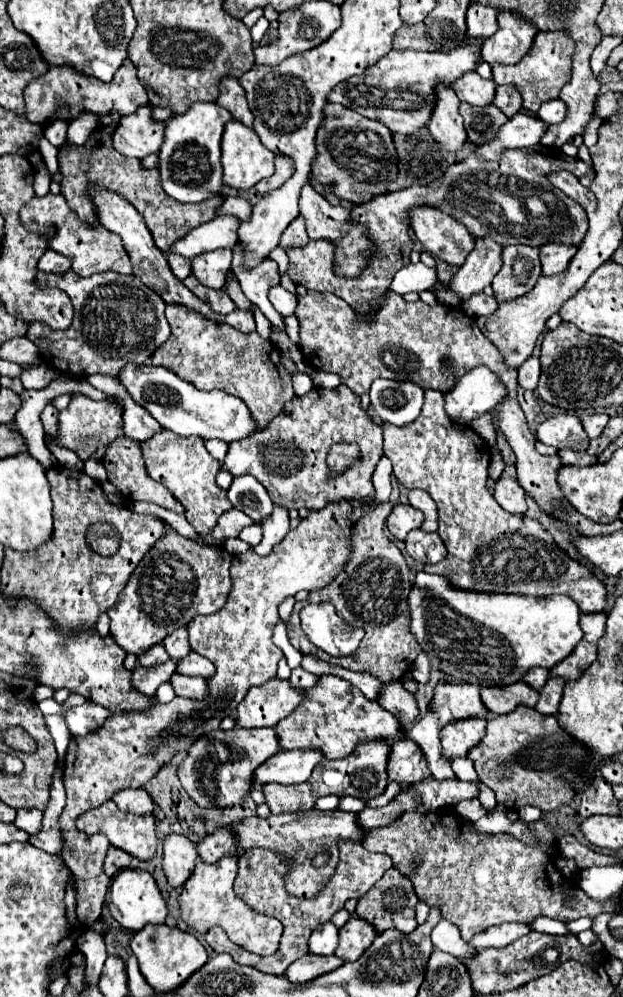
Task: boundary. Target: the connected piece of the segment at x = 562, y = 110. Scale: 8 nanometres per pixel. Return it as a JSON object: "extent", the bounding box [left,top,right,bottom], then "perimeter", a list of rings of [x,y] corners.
{"extent":[538,99,566,125],"perimeter":[[[554,99],[554,101],[546,101],[540,109],[538,109],[538,117],[540,121],[544,121],[546,125],[554,125],[554,123],[560,123],[566,115],[566,105],[560,101],[560,99]]]}

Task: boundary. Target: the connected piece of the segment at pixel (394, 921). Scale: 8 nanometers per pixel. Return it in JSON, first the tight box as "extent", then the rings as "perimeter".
{"extent":[356,867,418,933],"perimeter":[[[394,867],[388,869],[384,873],[384,877],[364,895],[358,899],[358,905],[356,905],[356,915],[368,923],[372,923],[376,927],[378,933],[386,931],[386,929],[398,929],[402,933],[412,933],[418,925],[416,925],[416,903],[418,903],[418,897],[414,893],[414,887],[410,883],[408,877],[404,877],[400,871],[396,871]]]}

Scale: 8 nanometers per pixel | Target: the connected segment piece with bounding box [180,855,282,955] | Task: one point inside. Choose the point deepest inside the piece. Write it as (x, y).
(207, 899)

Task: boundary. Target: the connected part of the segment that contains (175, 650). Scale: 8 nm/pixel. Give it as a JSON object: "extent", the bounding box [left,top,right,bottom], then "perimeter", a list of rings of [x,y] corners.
{"extent":[162,627,190,661],"perimeter":[[[184,627],[176,629],[176,633],[168,635],[162,643],[168,651],[168,655],[174,659],[174,661],[180,661],[182,657],[186,657],[190,653],[190,643],[188,643],[188,631]]]}

